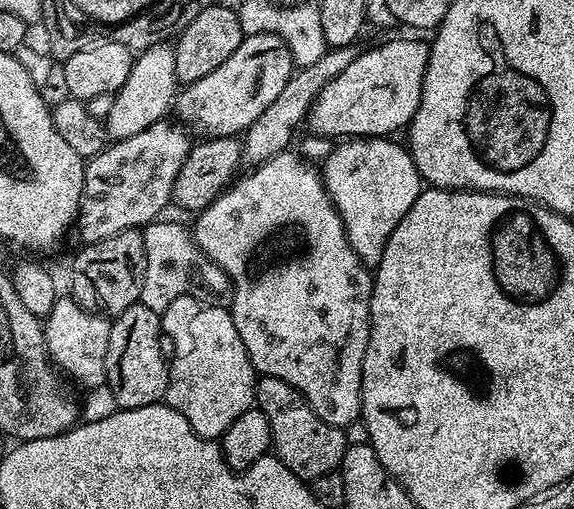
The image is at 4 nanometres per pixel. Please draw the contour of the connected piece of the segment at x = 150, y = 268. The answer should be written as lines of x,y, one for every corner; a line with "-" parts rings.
155,220
143,228
145,249
144,285
139,302
153,312
163,314
178,297
202,294
218,297
231,290
232,284
223,270
200,250
189,228
176,221

